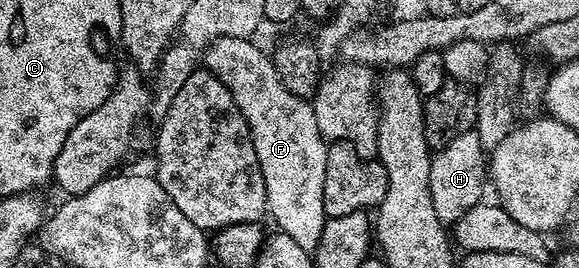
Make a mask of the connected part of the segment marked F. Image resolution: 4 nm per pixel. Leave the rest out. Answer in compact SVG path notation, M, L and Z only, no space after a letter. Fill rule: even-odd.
M220 37L215 41L208 42L208 48L203 52L202 65L208 72L214 74L218 80L227 87L230 95L234 99L234 103L238 107L238 111L242 111L242 115L248 124L248 130L252 136L254 143L254 151L258 155L258 167L262 171L262 179L266 183L266 203L268 204L266 213L270 218L276 220L275 228L281 233L290 235L290 239L295 239L303 249L312 251L315 250L318 239L322 235L322 227L326 220L324 216L324 200L322 199L322 191L326 183L326 155L328 154L329 142L318 131L318 119L314 119L314 111L312 110L311 100L299 97L298 95L290 95L290 91L286 91L286 86L282 83L282 79L278 79L278 71L274 67L271 56L266 52L263 53L258 46L255 45L255 40L249 38L232 38Z

